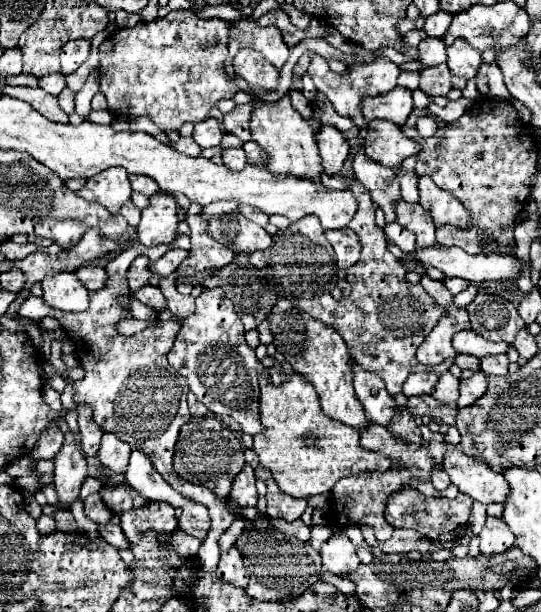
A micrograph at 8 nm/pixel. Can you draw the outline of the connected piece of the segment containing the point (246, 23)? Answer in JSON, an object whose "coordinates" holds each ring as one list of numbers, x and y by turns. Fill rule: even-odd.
{"coordinates":[[239,20,231,26,229,36,229,48,241,50,241,48,253,48,261,52,275,68,281,68,289,58,289,46,283,44,281,32,277,32,275,26,257,26,255,20]]}

